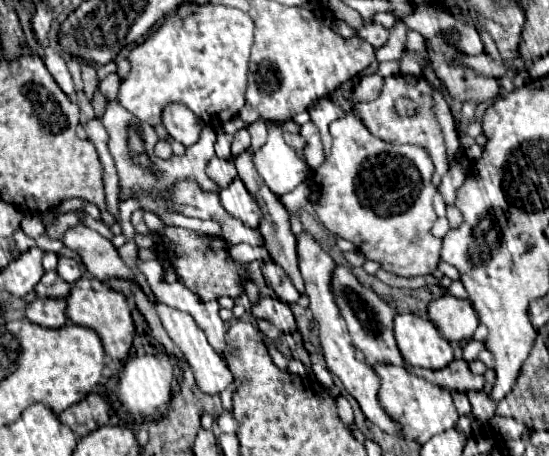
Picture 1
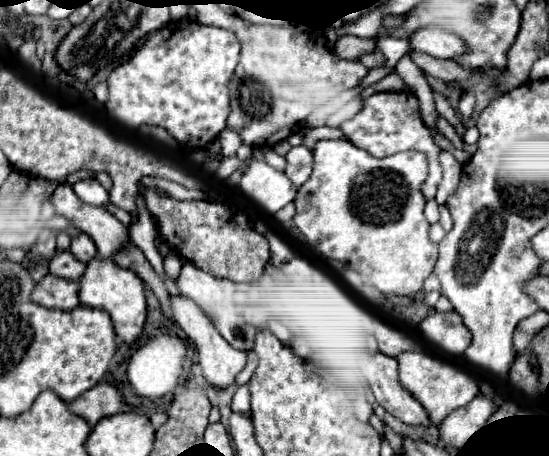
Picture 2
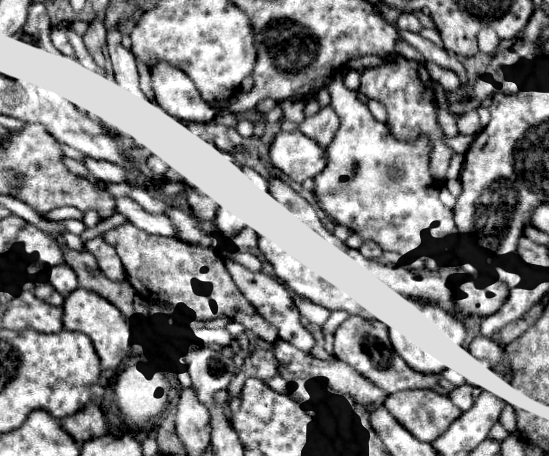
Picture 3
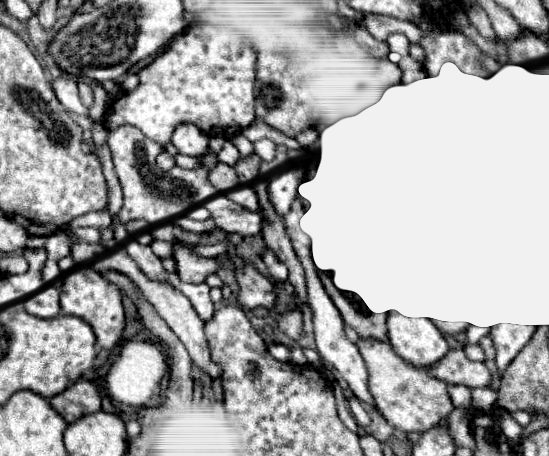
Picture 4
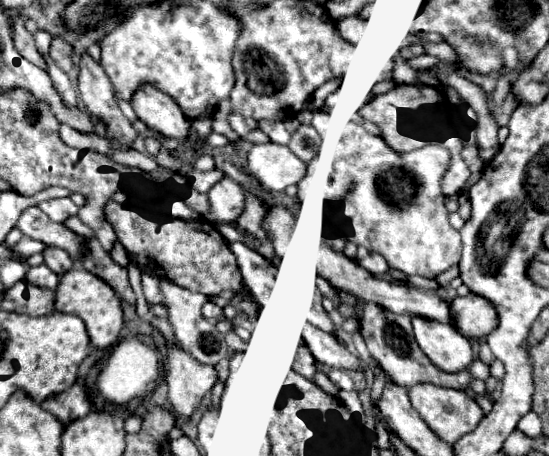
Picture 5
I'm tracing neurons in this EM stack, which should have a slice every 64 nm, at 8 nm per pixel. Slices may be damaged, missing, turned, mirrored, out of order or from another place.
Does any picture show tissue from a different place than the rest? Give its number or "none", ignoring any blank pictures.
none

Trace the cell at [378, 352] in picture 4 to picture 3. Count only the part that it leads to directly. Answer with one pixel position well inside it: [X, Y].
[426, 414]

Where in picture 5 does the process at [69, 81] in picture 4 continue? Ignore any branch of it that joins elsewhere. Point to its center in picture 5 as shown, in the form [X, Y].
[23, 39]

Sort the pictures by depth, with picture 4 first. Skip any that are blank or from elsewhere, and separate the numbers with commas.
4, 1, 2, 5, 3

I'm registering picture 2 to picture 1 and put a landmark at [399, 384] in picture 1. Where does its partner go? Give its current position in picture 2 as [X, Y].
[413, 363]

